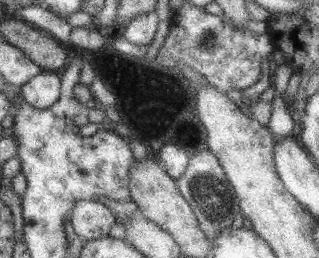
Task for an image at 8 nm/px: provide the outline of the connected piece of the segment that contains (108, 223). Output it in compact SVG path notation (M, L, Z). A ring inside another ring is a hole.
M79 200L68 213L75 234L83 241L113 234L115 215L98 200Z

